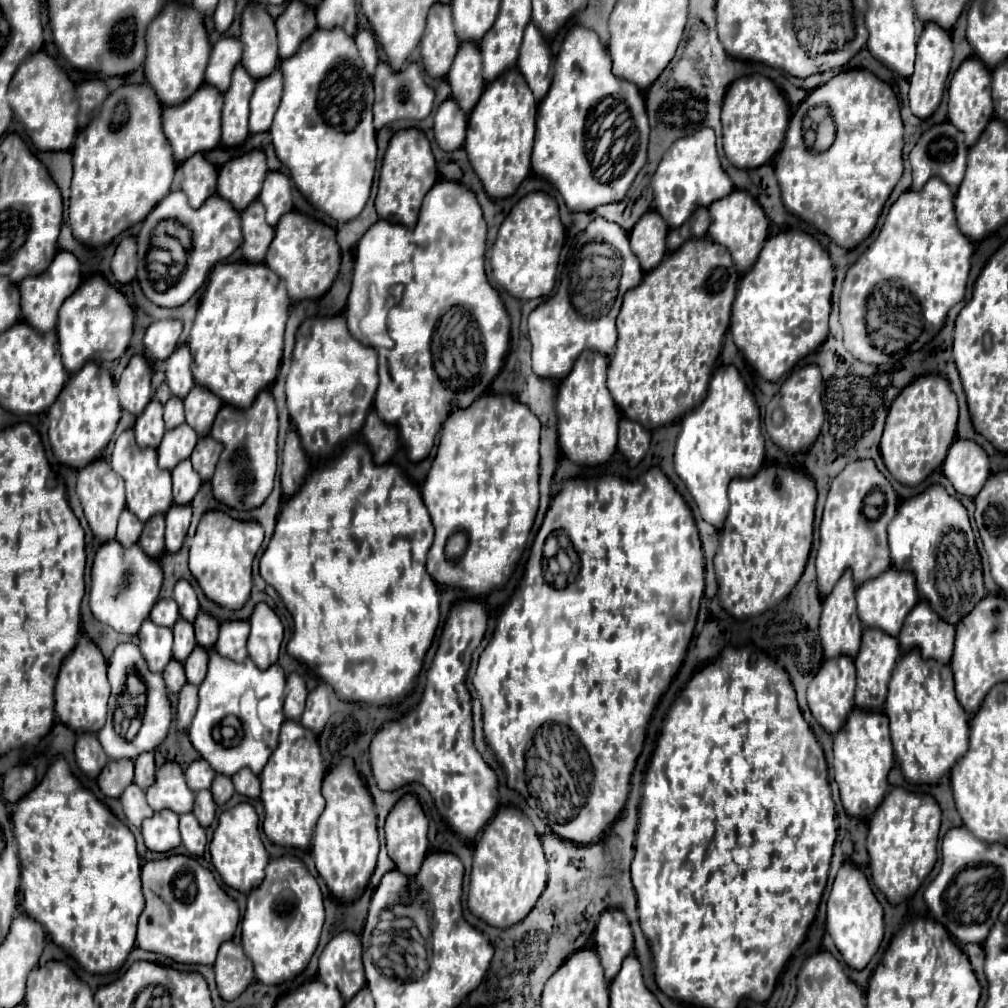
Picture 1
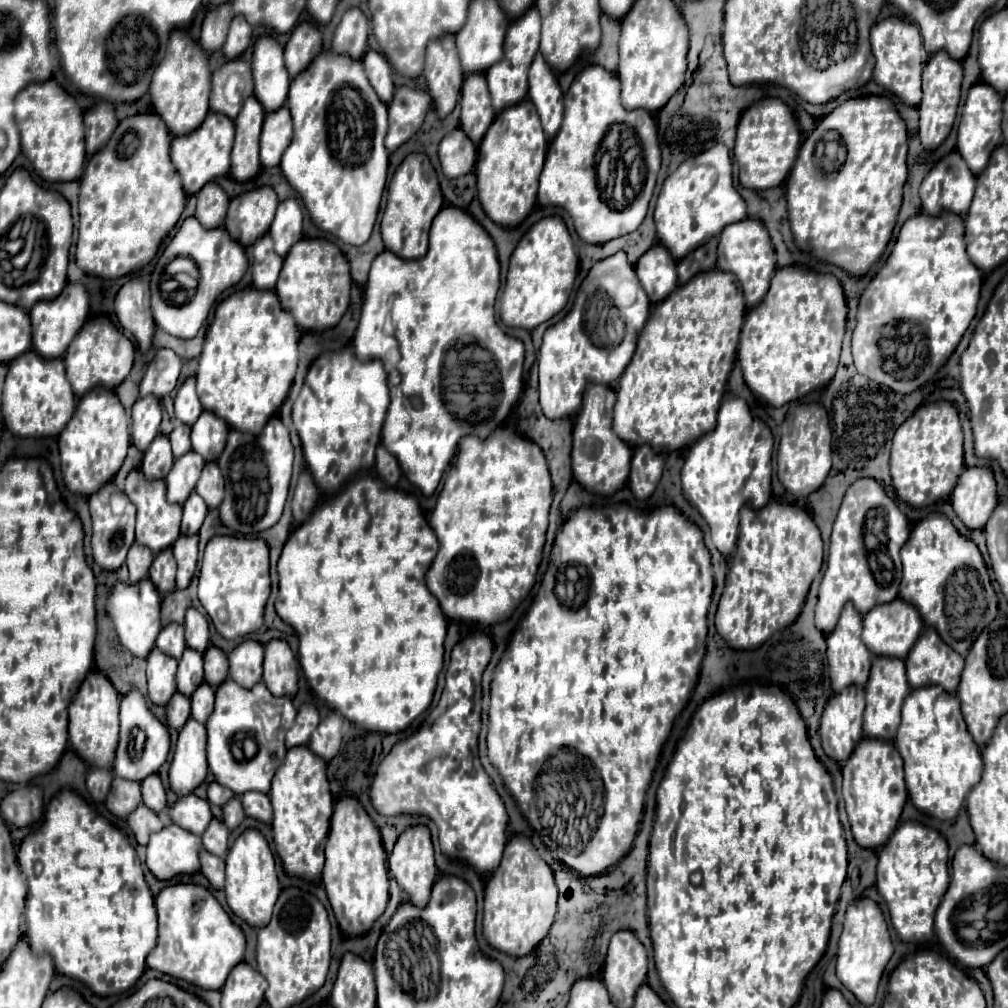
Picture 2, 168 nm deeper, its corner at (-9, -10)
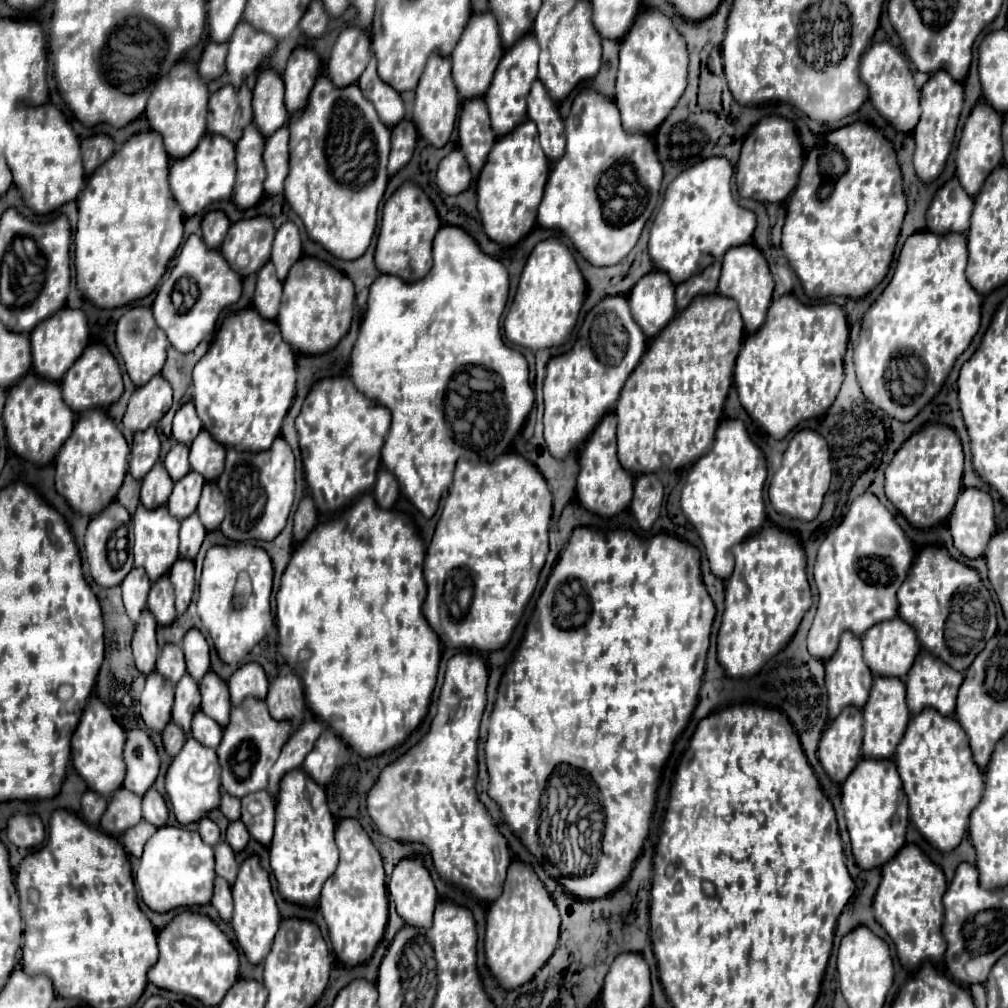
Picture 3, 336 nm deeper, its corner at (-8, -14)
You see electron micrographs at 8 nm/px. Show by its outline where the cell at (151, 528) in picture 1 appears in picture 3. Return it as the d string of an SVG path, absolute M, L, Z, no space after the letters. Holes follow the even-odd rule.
M163 574L159 580L151 584L147 608L153 612L157 624L171 624L175 620L175 594L169 574Z

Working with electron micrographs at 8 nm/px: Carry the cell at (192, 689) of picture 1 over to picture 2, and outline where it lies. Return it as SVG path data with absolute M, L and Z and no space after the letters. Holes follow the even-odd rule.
M190 718L186 726L180 730L176 752L168 770L170 788L176 792L176 796L192 794L192 790L206 780L206 742L208 734L204 724Z

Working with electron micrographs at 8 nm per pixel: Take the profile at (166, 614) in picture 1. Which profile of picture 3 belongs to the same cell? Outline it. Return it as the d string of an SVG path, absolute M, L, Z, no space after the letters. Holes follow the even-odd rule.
M165 644L161 648L161 652L159 652L155 670L175 684L183 676L183 672L185 672L185 658L183 658L181 646L177 646L177 644Z

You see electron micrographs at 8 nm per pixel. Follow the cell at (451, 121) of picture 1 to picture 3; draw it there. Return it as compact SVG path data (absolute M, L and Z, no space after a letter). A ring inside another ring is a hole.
M457 148L439 162L437 186L445 194L459 194L459 192L467 190L469 184L471 184L471 168L469 168L463 152Z

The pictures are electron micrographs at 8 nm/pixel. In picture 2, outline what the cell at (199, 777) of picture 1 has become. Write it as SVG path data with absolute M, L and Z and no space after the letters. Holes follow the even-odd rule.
M212 782L208 786L208 800L210 804L216 804L216 806L224 806L228 800L232 800L232 796L236 796L232 790L220 786L218 782Z

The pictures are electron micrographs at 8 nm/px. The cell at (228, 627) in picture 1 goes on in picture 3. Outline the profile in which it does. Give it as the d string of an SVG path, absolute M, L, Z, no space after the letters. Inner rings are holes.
M249 662L241 666L233 676L229 678L229 692L231 692L231 702L241 704L243 698L255 696L255 698L265 698L267 696L267 674L257 662Z

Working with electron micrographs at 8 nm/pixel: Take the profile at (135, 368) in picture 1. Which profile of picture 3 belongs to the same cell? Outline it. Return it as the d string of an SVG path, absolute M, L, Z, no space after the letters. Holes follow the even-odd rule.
M147 428L143 432L135 432L131 456L129 456L129 472L133 474L133 478L143 478L157 460L159 460L157 430Z

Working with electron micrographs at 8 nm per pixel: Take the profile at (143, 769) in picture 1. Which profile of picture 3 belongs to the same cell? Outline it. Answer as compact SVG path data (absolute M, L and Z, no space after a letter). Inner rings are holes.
M149 788L143 796L143 820L155 826L163 826L167 822L167 814L169 812L163 796L155 788Z

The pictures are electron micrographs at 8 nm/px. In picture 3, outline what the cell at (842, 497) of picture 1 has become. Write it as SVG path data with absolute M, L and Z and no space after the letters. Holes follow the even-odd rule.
M865 492L853 500L843 522L827 534L825 542L819 548L817 564L815 564L815 584L819 590L819 604L813 626L807 636L807 648L819 660L827 660L831 652L835 652L835 644L839 642L841 632L849 630L855 636L861 636L867 628L877 622L891 620L897 616L897 590L907 576L907 568L913 562L913 546L907 540L903 528L897 524L893 514L877 500L875 494Z

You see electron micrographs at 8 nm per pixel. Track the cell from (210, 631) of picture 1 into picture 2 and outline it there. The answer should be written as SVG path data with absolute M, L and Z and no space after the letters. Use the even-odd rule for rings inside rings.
M210 646L204 652L204 682L218 688L228 678L228 656L220 650Z

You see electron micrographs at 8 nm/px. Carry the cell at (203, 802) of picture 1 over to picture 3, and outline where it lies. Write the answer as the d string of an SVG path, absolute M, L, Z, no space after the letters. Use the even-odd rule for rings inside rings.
M219 842L213 848L215 852L215 872L219 876L223 876L229 884L235 882L235 872L237 872L237 862L235 862L235 854L231 850L231 846L227 842Z

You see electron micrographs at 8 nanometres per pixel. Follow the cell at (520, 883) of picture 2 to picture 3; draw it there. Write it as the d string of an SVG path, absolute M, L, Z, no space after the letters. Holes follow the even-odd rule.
M521 860L511 862L503 892L491 902L487 912L485 956L497 982L505 988L515 988L515 984L523 984L523 980L531 980L557 948L559 924L559 910L545 884L537 878L533 866Z

